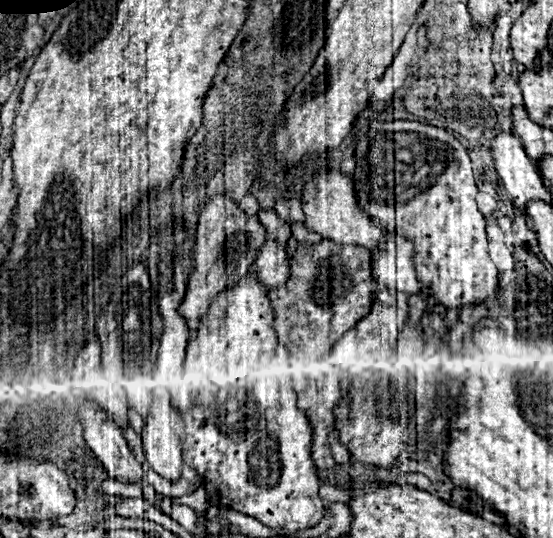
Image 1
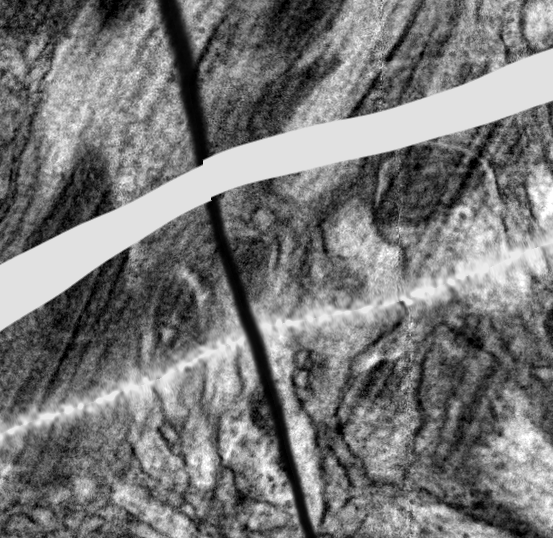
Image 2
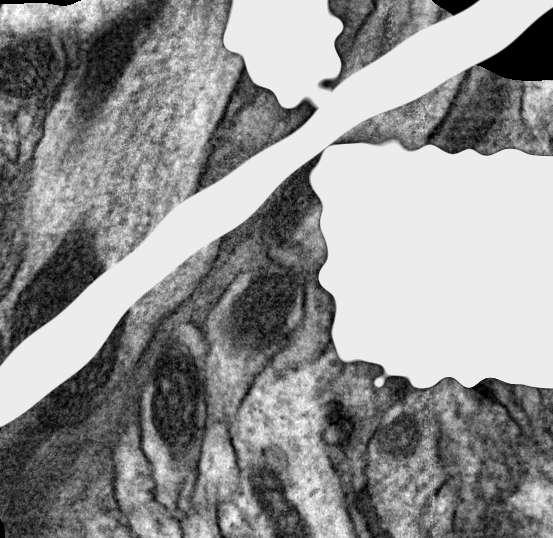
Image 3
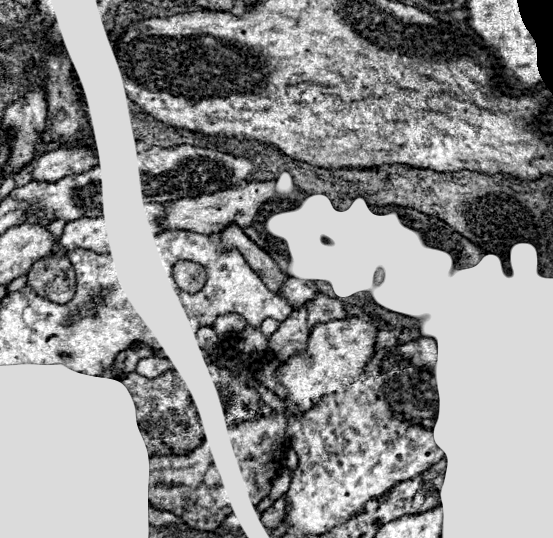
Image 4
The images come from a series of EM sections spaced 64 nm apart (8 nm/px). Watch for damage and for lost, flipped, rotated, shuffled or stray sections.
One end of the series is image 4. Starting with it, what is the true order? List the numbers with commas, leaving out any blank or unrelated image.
4, 3, 2, 1

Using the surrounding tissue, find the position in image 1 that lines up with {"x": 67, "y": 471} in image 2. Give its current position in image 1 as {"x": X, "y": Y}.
{"x": 31, "y": 479}

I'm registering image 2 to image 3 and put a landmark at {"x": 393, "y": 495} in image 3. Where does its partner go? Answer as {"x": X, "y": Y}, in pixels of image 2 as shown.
{"x": 367, "y": 434}

